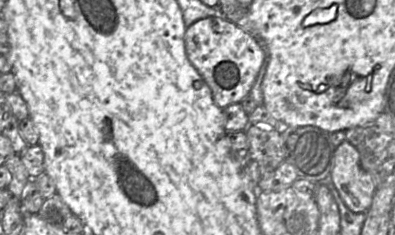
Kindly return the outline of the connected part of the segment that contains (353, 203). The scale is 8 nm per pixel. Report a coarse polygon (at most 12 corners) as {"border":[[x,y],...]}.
{"border":[[347,139],[329,179],[348,209],[368,211],[377,186]]}

